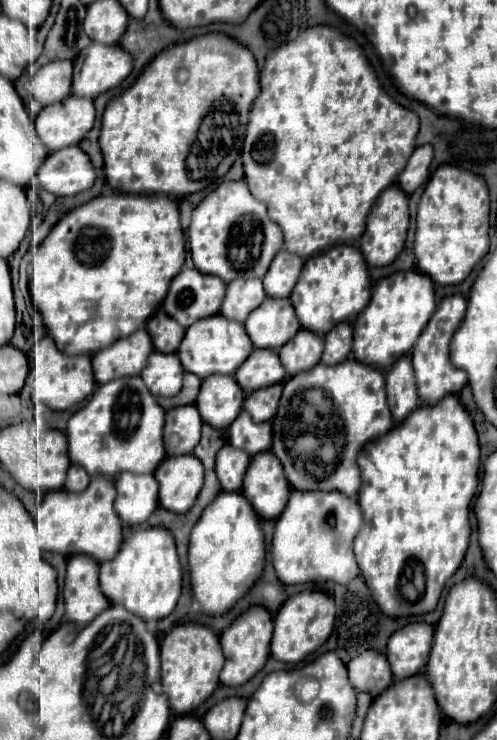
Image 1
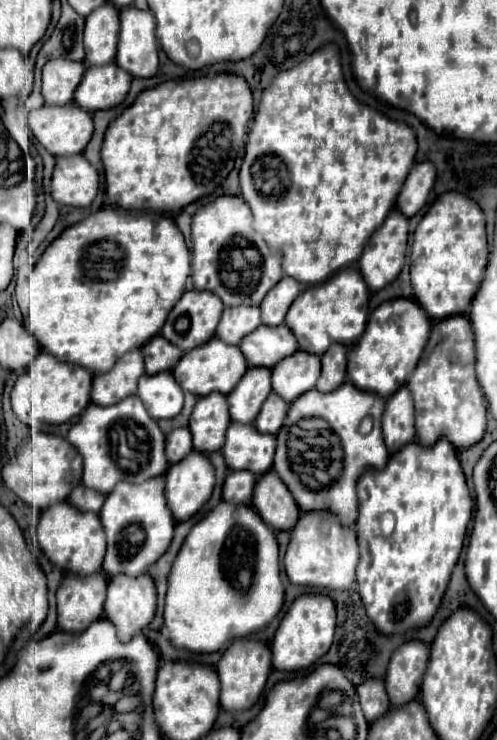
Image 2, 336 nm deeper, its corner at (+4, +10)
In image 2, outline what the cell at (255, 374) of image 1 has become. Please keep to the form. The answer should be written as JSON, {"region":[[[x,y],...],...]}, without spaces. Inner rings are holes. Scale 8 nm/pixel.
{"region":[[[263,366],[249,368],[237,382],[235,390],[227,394],[231,420],[253,422],[269,392],[271,392],[271,370]]]}

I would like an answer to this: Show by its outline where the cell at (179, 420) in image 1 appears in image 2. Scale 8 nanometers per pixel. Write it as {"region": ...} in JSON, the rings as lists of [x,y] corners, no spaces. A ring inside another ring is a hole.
{"region":[[[175,428],[167,434],[167,460],[179,462],[179,458],[185,458],[193,450],[193,438],[189,428]]]}

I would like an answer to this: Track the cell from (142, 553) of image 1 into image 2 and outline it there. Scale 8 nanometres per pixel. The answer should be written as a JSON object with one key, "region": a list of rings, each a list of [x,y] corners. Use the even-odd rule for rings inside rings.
{"region":[[[115,574],[115,576],[111,576],[109,586],[107,586],[105,616],[115,624],[119,638],[127,640],[133,634],[141,632],[153,620],[155,608],[157,608],[157,588],[149,574],[139,574],[139,576]]]}

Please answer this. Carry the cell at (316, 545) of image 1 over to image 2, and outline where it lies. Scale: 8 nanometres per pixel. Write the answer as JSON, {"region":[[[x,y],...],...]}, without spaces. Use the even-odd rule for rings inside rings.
{"region":[[[301,512],[283,558],[285,572],[293,584],[321,586],[331,590],[347,590],[355,582],[355,568],[359,564],[357,532],[353,526],[341,524],[333,512]]]}

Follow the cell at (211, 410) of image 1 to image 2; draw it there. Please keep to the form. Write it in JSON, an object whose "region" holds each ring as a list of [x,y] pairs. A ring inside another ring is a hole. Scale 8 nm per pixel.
{"region":[[[207,394],[207,398],[199,398],[189,420],[193,446],[201,452],[221,450],[229,422],[229,406],[223,394]]]}

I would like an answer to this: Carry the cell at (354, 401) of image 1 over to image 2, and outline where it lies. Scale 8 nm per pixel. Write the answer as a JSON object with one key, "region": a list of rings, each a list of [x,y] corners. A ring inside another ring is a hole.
{"region":[[[343,382],[337,390],[333,392],[319,392],[319,390],[307,390],[301,394],[295,402],[291,402],[289,412],[285,416],[285,422],[277,434],[277,452],[275,452],[275,462],[273,470],[283,478],[287,488],[291,490],[295,502],[299,502],[301,510],[331,510],[339,514],[341,522],[353,524],[357,518],[357,478],[359,474],[371,466],[371,468],[383,468],[387,464],[389,452],[383,442],[383,432],[381,432],[381,416],[383,416],[383,398],[375,392],[365,392],[353,386],[351,382]],[[365,416],[371,416],[373,428],[369,434],[361,434],[359,426]]]}

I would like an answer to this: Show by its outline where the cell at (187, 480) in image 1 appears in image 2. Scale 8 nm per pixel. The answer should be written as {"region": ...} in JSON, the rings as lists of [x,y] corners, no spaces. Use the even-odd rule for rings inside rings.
{"region":[[[189,452],[165,472],[165,498],[177,522],[189,520],[211,498],[215,468],[203,452]]]}

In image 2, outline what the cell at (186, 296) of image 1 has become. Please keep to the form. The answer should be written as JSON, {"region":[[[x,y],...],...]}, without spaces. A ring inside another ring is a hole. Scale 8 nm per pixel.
{"region":[[[189,290],[171,308],[161,334],[183,352],[207,342],[223,314],[223,302],[207,290]]]}

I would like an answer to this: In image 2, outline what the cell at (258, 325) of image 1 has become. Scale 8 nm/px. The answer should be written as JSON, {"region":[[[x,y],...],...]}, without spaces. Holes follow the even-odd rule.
{"region":[[[257,326],[239,342],[241,352],[247,358],[249,366],[267,366],[273,368],[281,358],[299,350],[291,330],[283,326]]]}

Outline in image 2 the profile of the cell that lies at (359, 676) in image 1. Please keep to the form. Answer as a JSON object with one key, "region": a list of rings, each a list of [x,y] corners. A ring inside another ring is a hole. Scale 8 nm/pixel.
{"region":[[[377,678],[363,680],[357,686],[357,694],[359,694],[359,702],[361,702],[361,708],[363,708],[363,714],[365,714],[367,722],[377,720],[391,706],[391,702],[387,698],[387,692],[385,692],[385,682],[383,680],[377,680]]]}

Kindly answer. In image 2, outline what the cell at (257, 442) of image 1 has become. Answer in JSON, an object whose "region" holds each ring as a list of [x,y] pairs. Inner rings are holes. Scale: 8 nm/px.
{"region":[[[231,422],[221,452],[231,470],[251,470],[253,474],[265,474],[271,470],[275,436],[259,434],[253,424]]]}

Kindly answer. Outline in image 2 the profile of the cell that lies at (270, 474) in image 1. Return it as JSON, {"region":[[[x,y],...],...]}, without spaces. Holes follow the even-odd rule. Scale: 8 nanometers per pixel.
{"region":[[[273,470],[257,480],[251,504],[273,530],[291,530],[301,514],[291,492]]]}

